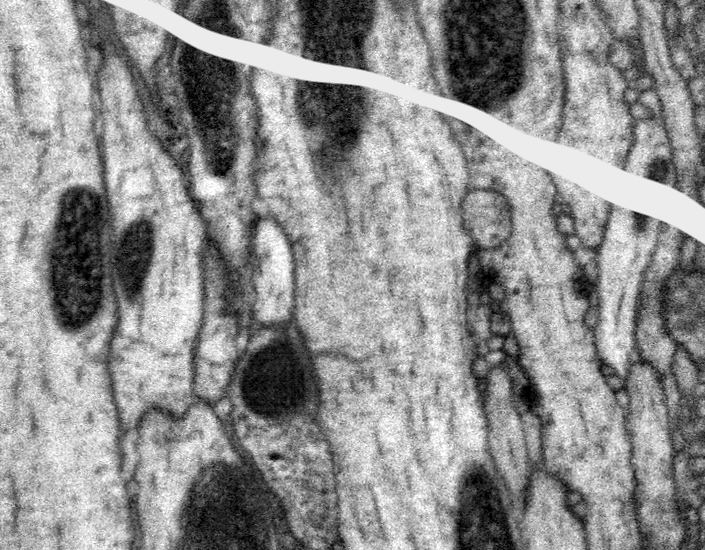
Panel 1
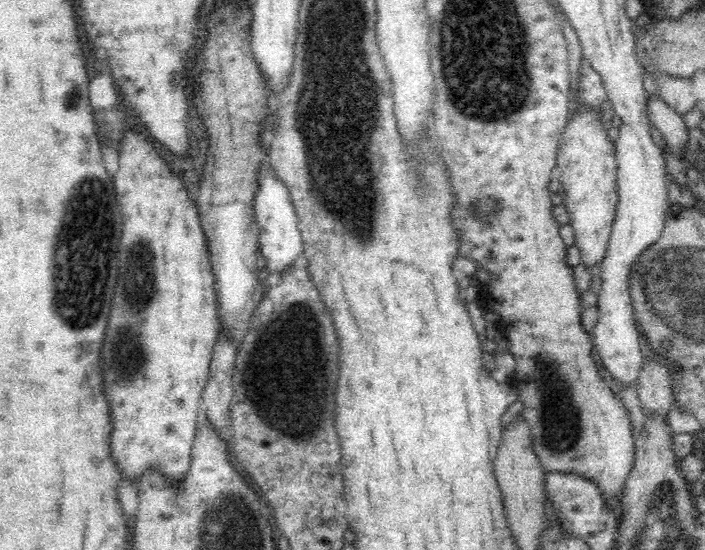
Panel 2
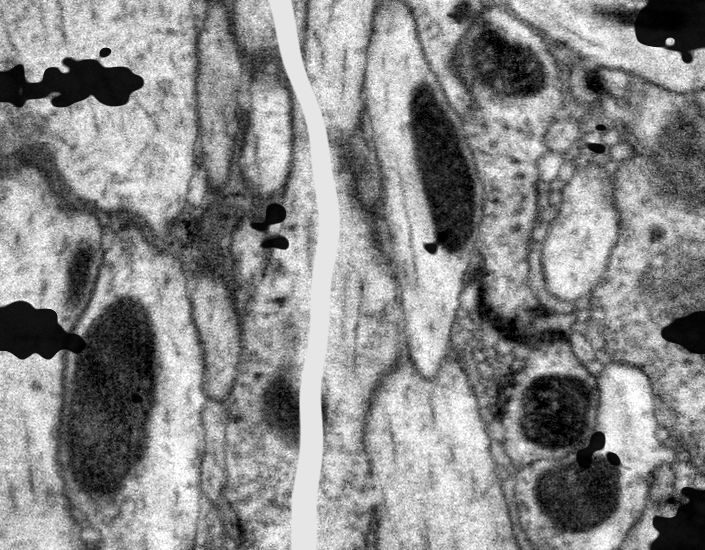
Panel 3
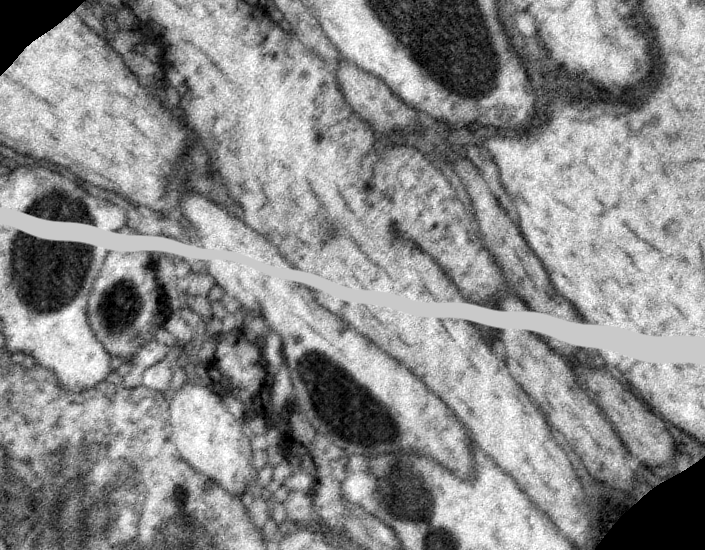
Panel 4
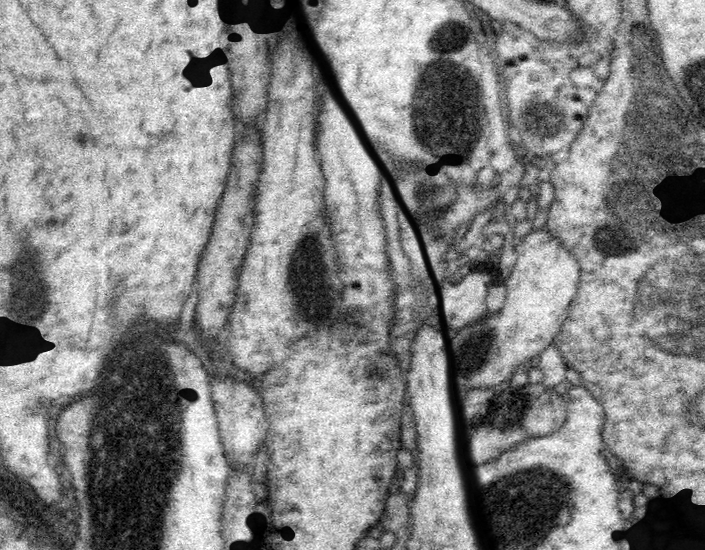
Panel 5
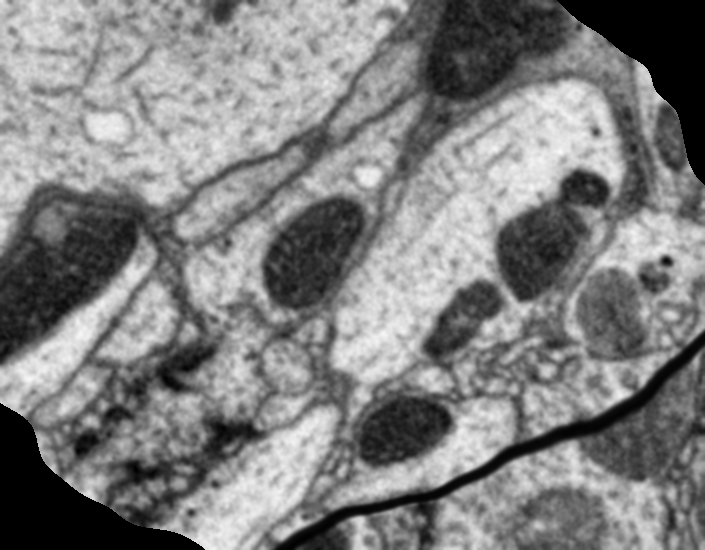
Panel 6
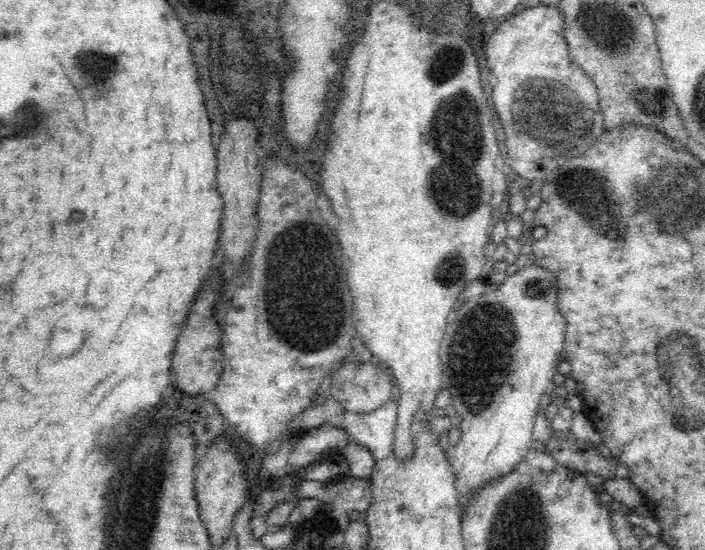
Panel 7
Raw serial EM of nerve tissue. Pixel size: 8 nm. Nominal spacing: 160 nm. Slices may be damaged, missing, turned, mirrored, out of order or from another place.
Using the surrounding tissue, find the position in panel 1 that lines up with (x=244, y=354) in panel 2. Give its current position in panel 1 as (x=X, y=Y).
(x=237, y=370)

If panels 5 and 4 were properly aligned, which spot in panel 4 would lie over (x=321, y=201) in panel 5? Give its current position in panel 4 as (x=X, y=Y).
(x=433, y=290)

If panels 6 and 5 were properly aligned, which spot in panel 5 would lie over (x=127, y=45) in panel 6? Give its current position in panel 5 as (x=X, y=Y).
(x=31, y=265)

